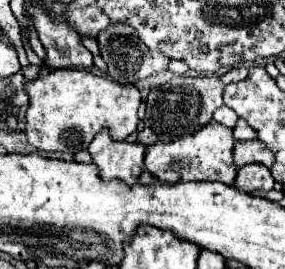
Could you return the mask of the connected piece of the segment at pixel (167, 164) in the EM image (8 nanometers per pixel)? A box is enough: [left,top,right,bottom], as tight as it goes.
[145,120,237,184]

